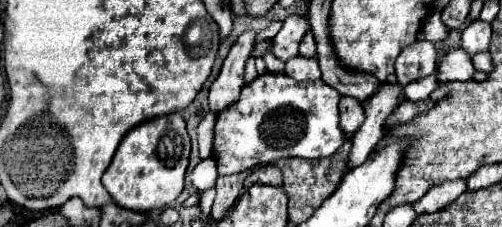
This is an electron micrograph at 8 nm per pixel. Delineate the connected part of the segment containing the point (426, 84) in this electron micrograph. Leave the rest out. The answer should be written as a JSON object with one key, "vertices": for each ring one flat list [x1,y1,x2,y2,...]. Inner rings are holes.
{"vertices":[[431,74,431,76,423,78,423,80,415,80,415,82,407,84,407,86,403,88,403,92,405,92,405,98,407,98,407,100,419,102,419,100,429,98,429,94,431,94,435,88,437,88,435,74]]}

